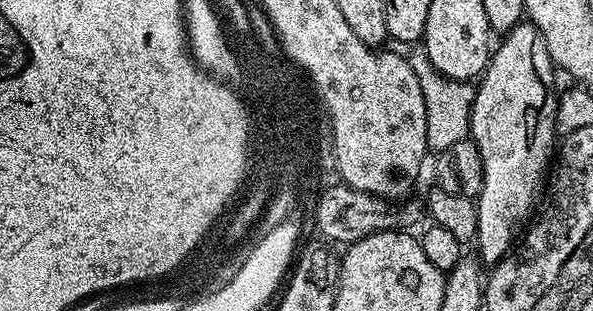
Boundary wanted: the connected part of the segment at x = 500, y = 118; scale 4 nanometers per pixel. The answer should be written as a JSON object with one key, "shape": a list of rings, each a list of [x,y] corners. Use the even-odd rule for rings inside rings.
{"shape":[[[520,22],[500,40],[503,41],[500,44],[498,41],[492,51],[487,70],[475,89],[469,129],[483,167],[483,185],[477,193],[479,217],[474,243],[479,244],[478,259],[487,266],[498,264],[512,251],[521,229],[532,219],[531,207],[535,204],[547,159],[550,156],[552,159],[557,144],[557,68],[542,35],[532,23]]]}

